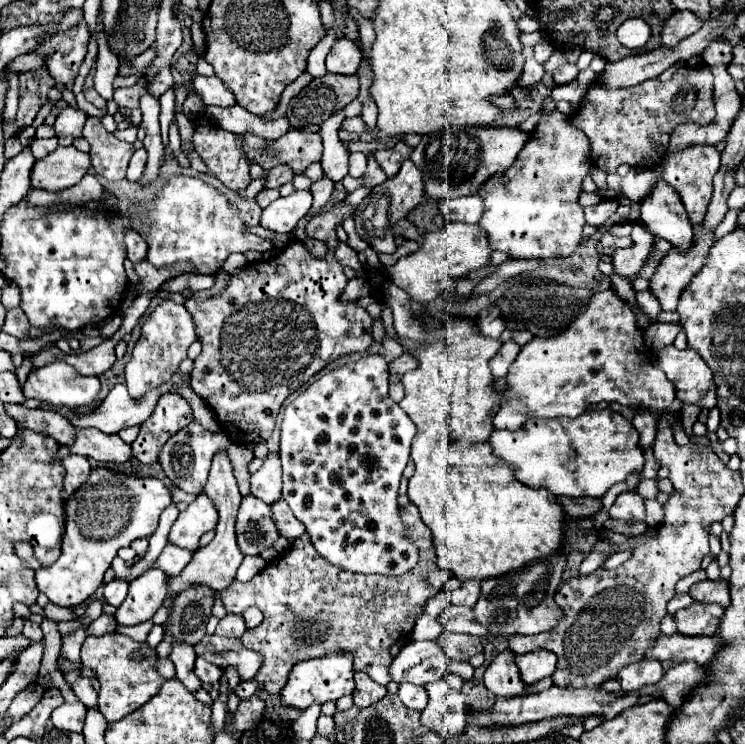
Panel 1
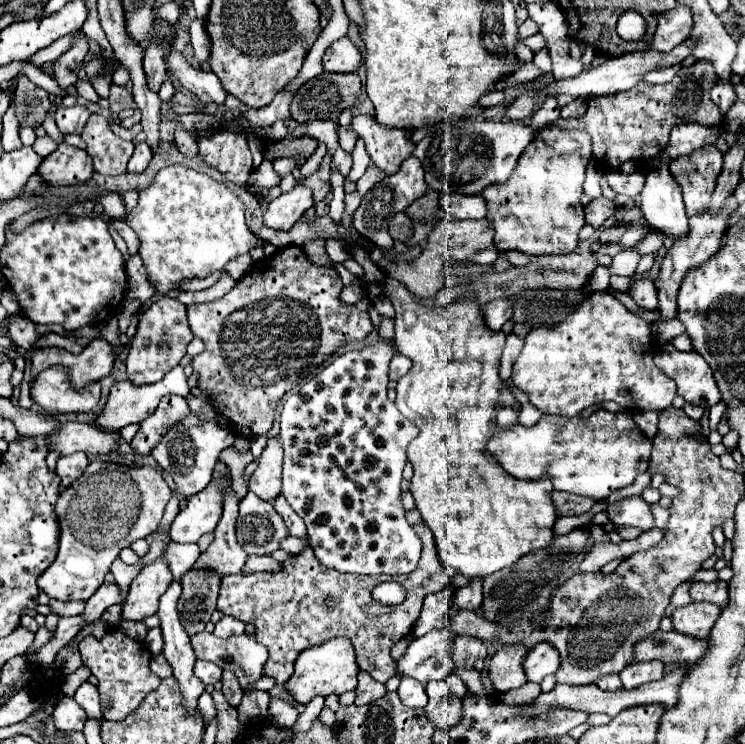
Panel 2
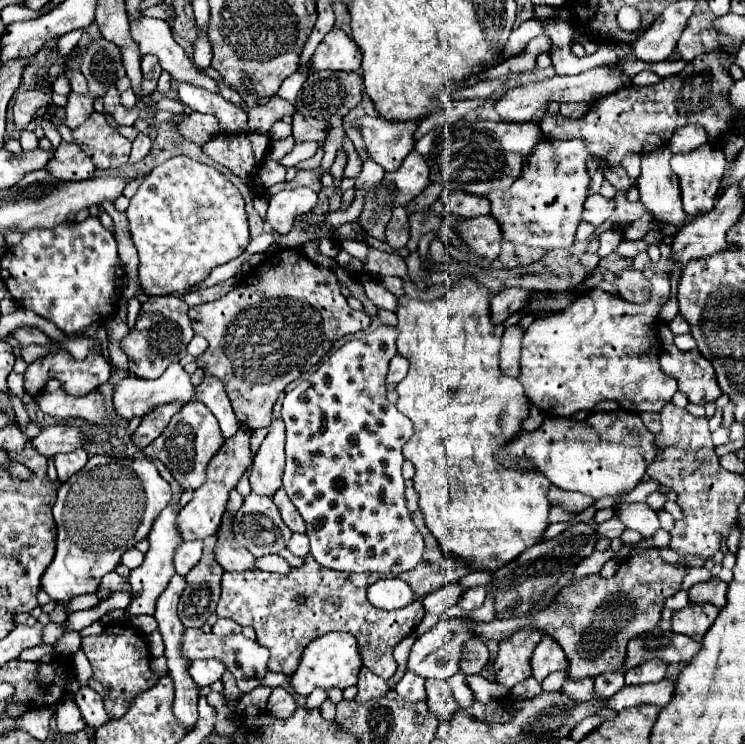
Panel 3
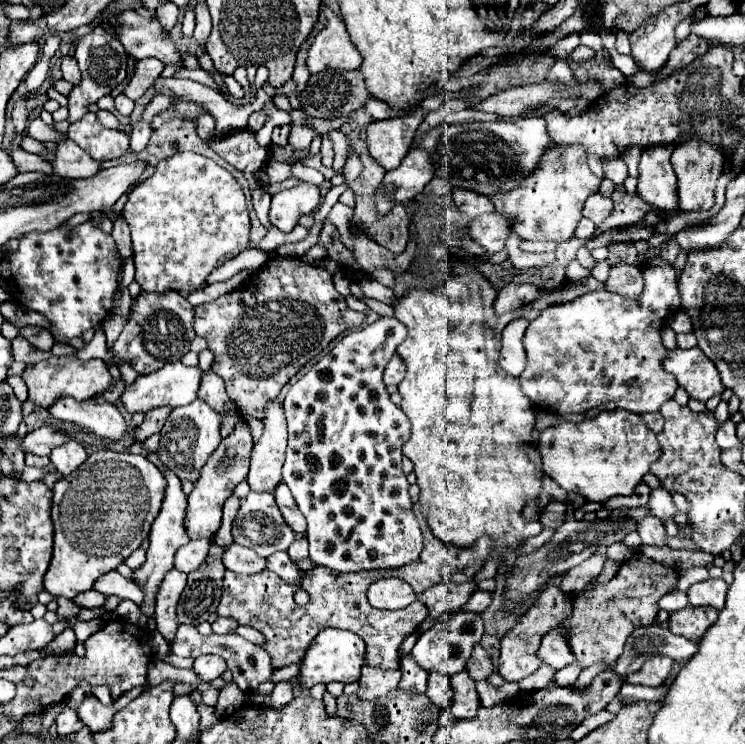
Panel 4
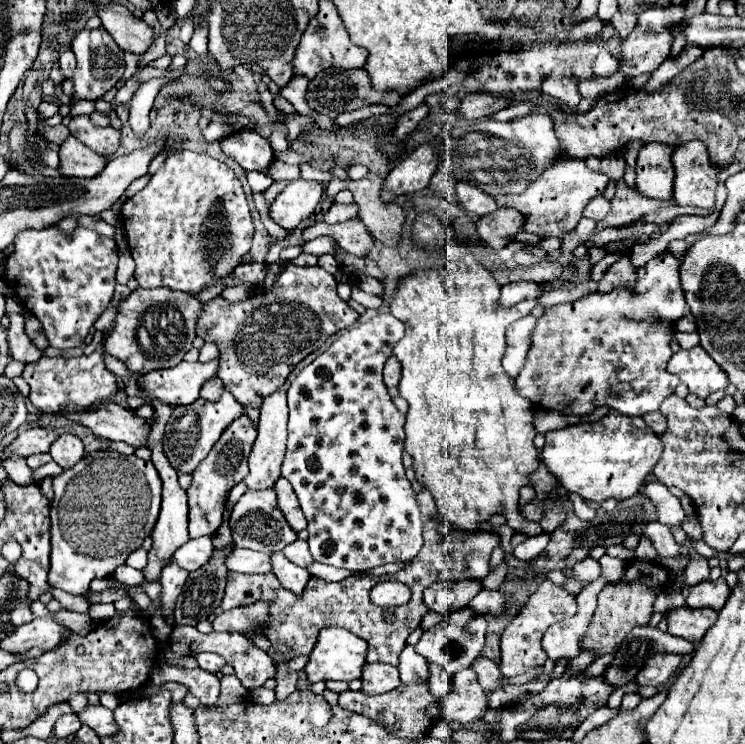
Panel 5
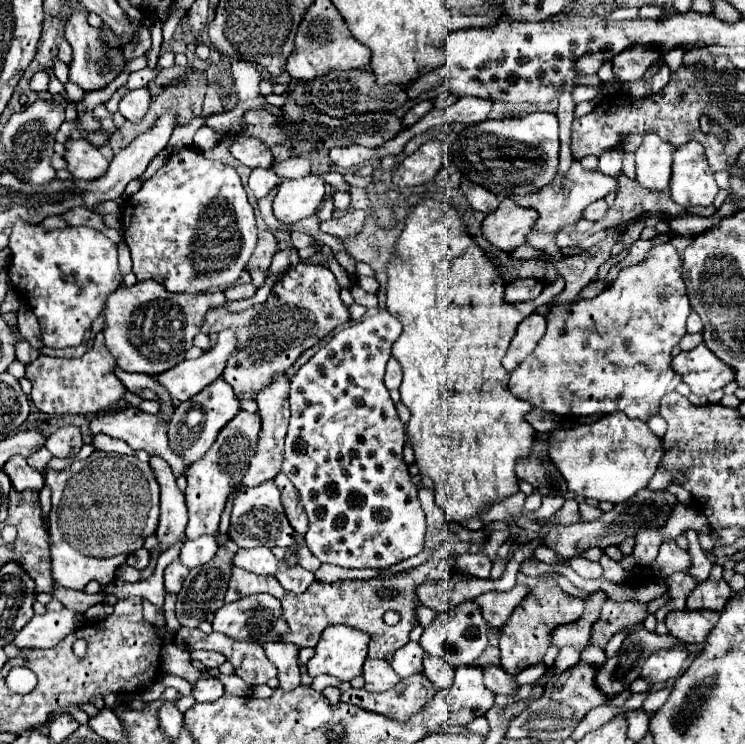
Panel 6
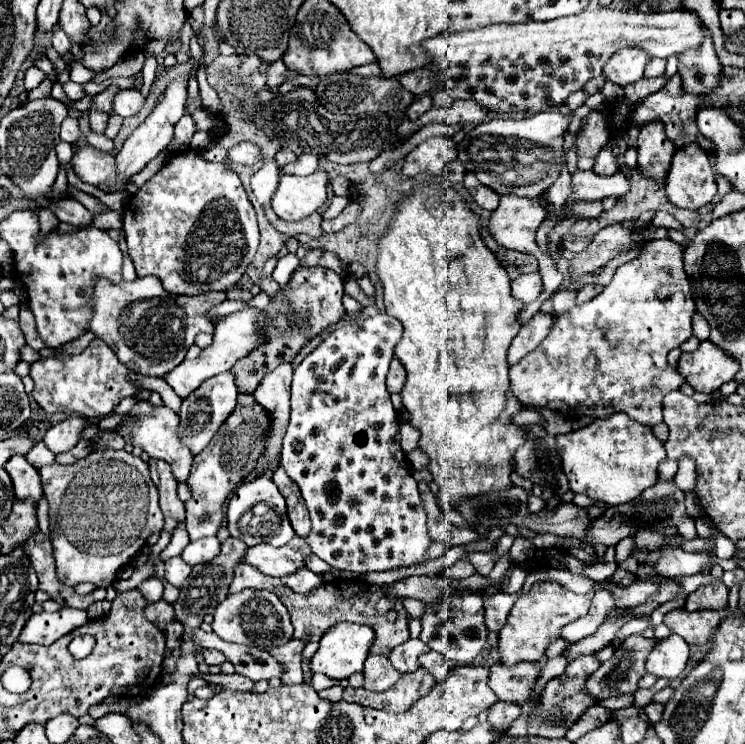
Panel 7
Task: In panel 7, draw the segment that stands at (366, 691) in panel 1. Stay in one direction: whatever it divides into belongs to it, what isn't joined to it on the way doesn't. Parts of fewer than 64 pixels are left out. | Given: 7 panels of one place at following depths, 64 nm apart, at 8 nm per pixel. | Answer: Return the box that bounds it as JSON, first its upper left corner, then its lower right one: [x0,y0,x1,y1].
[364,654,400,692]

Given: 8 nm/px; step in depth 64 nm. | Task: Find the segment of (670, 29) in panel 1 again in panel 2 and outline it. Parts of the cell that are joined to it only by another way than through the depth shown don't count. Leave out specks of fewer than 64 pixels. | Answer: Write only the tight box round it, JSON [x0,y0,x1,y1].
[652,6,692,52]

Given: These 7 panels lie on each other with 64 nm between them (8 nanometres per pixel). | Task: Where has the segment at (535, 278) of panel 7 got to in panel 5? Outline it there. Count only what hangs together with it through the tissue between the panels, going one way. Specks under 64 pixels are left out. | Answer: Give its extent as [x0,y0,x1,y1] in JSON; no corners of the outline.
[498,282,536,308]

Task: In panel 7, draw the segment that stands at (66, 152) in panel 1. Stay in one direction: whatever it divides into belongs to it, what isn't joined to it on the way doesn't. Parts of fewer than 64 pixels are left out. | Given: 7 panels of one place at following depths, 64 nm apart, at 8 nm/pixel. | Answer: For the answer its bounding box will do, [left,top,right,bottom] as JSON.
[70,146,116,188]

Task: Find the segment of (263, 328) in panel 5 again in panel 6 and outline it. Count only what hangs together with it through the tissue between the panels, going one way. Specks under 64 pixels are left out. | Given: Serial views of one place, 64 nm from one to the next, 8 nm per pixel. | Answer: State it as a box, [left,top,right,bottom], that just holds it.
[204,264,350,400]

